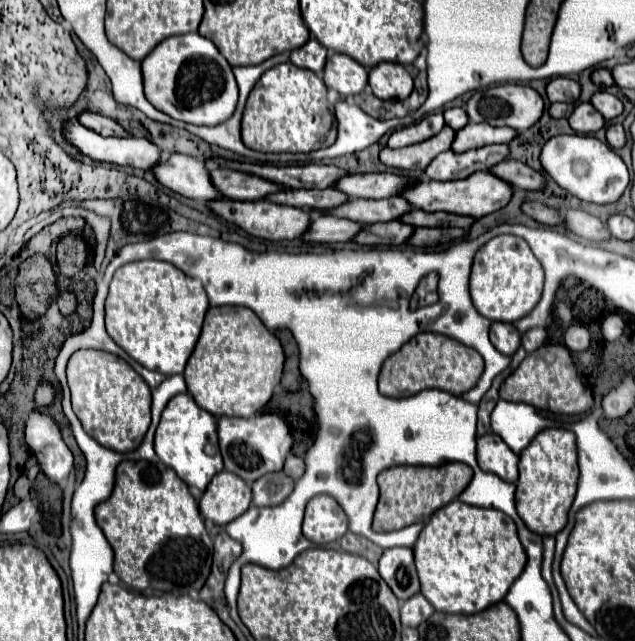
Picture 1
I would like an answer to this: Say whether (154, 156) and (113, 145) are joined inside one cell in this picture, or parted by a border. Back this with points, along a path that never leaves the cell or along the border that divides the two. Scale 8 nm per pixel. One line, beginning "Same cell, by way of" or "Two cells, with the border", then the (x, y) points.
Same cell, by way of (134, 152)

